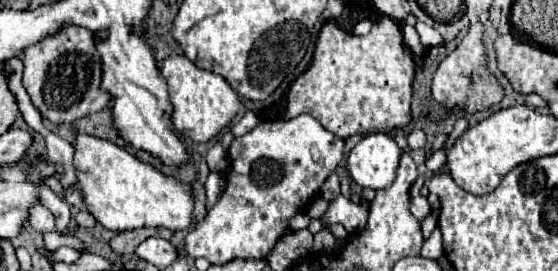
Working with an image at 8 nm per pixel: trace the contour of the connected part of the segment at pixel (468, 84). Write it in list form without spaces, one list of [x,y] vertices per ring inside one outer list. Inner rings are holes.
[[[472,25],[468,35],[458,43],[458,47],[440,63],[438,71],[434,73],[432,81],[432,93],[438,103],[444,107],[454,107],[460,105],[466,109],[466,113],[474,113],[486,107],[492,107],[500,103],[502,99],[502,87],[496,83],[496,79],[486,71],[484,67],[484,47],[482,47],[482,25]]]

